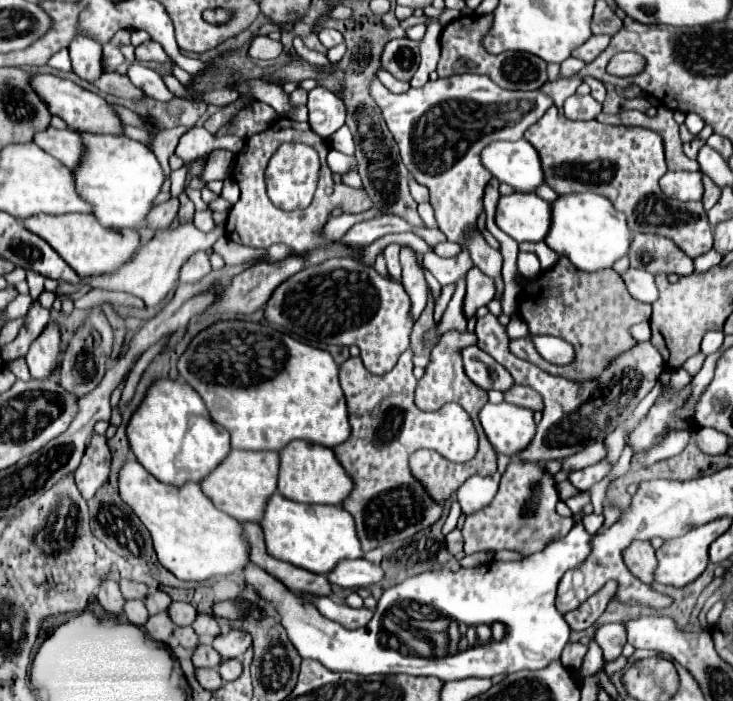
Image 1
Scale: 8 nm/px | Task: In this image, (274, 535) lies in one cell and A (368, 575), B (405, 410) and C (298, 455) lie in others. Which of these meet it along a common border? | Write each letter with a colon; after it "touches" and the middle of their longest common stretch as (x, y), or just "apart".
A: touches (343, 559)
B: touches (354, 527)
C: touches (306, 502)

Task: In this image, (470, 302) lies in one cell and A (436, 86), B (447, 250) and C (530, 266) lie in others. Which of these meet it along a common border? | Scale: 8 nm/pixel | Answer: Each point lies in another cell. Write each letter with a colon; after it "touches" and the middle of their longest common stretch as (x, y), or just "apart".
A: touches (488, 277)
B: apart
C: apart

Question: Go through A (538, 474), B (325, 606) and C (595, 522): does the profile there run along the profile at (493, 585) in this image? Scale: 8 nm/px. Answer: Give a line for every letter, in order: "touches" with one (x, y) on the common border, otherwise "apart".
A: touches (552, 542)
B: touches (334, 620)
C: touches (585, 527)

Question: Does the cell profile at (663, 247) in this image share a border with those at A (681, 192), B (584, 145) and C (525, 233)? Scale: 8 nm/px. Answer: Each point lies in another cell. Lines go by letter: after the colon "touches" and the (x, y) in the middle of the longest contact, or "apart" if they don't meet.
A: apart
B: touches (669, 240)
C: apart

